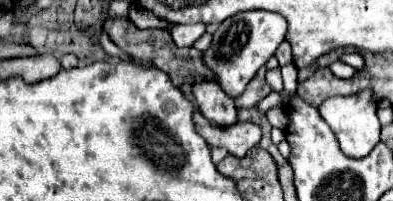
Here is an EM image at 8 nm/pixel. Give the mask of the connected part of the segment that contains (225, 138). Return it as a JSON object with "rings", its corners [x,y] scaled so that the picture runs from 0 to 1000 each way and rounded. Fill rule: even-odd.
{"rings":[[[496,547],[491,567],[491,607],[501,657],[522,687],[532,726],[573,736],[583,766],[603,786],[618,786],[664,697],[664,637],[644,607],[603,607],[593,627],[567,637],[542,617],[537,597],[527,607],[527,587],[511,577],[506,547]]]}

